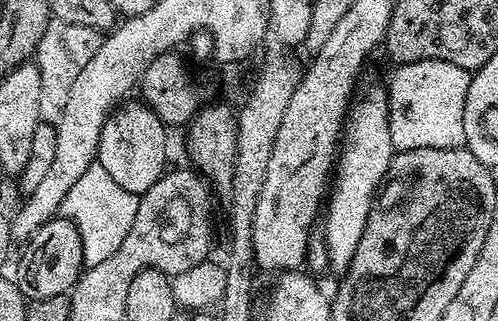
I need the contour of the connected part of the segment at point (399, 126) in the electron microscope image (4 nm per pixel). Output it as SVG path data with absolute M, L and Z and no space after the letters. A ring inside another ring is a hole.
M439 59L416 61L410 65L398 64L394 69L397 70L387 84L389 130L394 150L462 148L465 143L463 107L467 103L470 70Z

